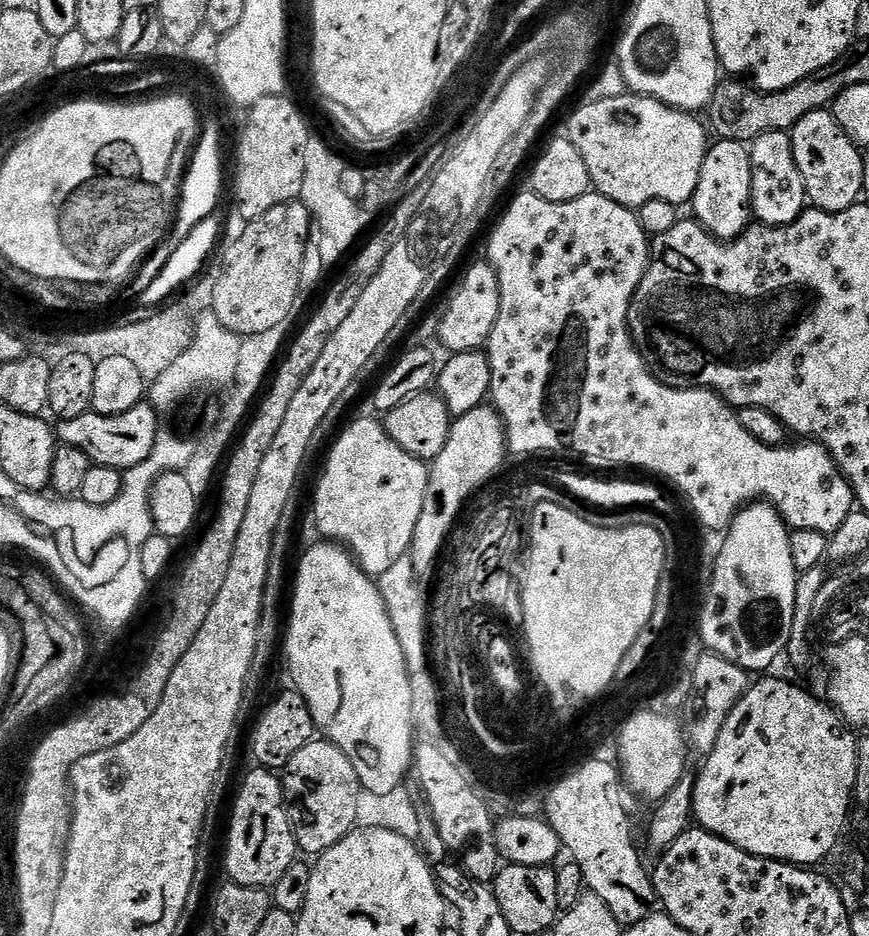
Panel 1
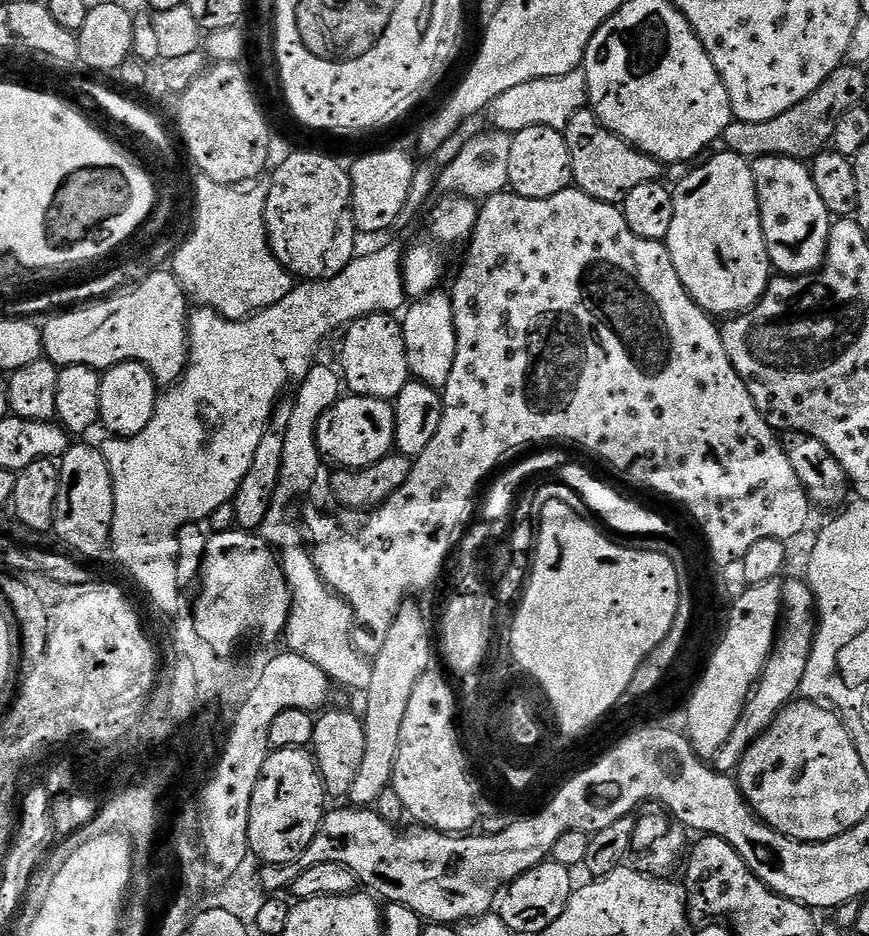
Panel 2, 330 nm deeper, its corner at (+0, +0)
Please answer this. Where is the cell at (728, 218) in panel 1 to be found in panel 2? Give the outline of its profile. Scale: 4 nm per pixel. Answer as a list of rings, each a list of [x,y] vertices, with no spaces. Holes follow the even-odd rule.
[[[720,150],[717,156],[710,157],[701,168],[694,169],[680,185],[675,185],[672,197],[674,222],[670,222],[666,243],[674,270],[678,270],[678,278],[682,278],[682,286],[686,286],[696,305],[713,317],[731,318],[749,312],[764,297],[768,282],[774,275],[762,234],[751,163],[743,156]]]

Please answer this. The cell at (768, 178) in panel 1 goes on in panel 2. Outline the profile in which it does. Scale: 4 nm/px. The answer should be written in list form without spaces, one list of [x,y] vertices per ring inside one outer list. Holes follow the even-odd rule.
[[[758,156],[751,161],[752,173],[754,174],[754,186],[758,194],[758,210],[760,211],[760,221],[762,222],[762,234],[766,242],[768,251],[768,261],[772,263],[773,269],[777,273],[785,276],[805,276],[811,272],[816,272],[824,264],[824,256],[828,253],[828,235],[834,223],[834,217],[831,212],[826,210],[826,202],[822,202],[818,190],[814,187],[814,178],[812,177],[811,167],[805,161],[786,158],[785,156]]]

